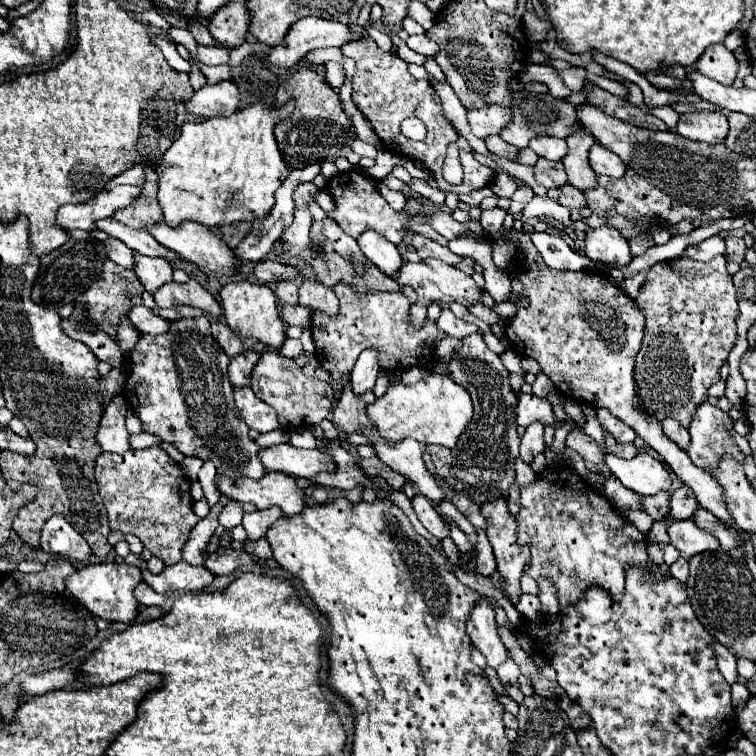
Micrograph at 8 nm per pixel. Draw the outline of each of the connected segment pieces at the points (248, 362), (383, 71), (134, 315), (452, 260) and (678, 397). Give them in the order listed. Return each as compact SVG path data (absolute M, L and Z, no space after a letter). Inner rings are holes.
M244 351L240 353L240 357L234 357L228 365L232 385L250 385L250 373L256 361L258 361L256 351Z
M360 37L356 41L350 41L350 43L342 45L340 49L342 49L344 57L350 57L356 61L356 73L352 77L352 85L354 85L352 99L354 99L356 107L364 113L364 117L370 121L376 135L382 139L386 151L422 161L432 171L434 179L438 181L438 189L442 189L444 193L454 191L454 193L462 195L462 193L470 193L470 191L480 189L490 183L490 179L494 177L494 171L490 167L480 165L474 159L474 155L470 155L466 151L460 151L460 163L464 169L462 183L448 185L448 181L442 177L442 163L446 159L446 149L450 143L458 141L458 131L444 117L442 107L440 107L440 97L436 95L434 87L428 81L414 79L408 71L408 63L404 59L400 59L396 53L382 51L376 45L376 41L370 37ZM406 117L418 117L424 121L424 125L428 127L428 135L424 141L412 141L400 133L400 125Z
M136 305L128 311L128 319L134 323L134 327L140 333L148 333L148 335L160 335L164 329L168 329L168 321L164 321L162 317L154 315L148 307L144 305Z
M414 233L414 235L412 235L412 245L416 247L416 251L418 251L418 255L420 255L422 259L434 257L434 259L440 259L440 261L444 261L444 263L448 263L448 265L456 265L456 263L462 261L460 255L452 253L448 247L444 247L444 245L436 243L434 239L428 239L428 237L420 235L420 233Z
M716 255L706 263L680 257L652 265L636 297L636 305L646 317L642 347L636 355L636 385L640 401L644 409L656 415L660 421L674 417L688 425L696 413L696 407L704 401L706 389L720 379L720 369L736 345L738 303L732 275L726 271L726 257Z

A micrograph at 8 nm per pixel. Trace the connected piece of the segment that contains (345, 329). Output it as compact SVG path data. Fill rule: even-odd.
M338 283L334 287L340 309L336 315L328 315L324 311L312 313L312 337L316 345L316 357L320 365L330 371L334 379L350 373L358 355L368 349L376 347L380 351L380 367L388 373L402 373L404 369L418 363L424 367L430 357L434 343L444 337L444 333L434 325L434 321L426 323L422 329L414 329L408 323L408 307L410 301L404 293L384 293L384 291L364 291L358 293L348 283Z

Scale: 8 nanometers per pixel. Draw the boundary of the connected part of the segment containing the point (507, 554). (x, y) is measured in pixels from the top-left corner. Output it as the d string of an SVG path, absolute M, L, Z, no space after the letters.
M504 497L484 503L482 515L488 521L486 533L494 547L498 571L506 579L506 591L510 595L510 601L516 605L522 593L520 577L530 561L530 547L518 545L518 523L516 517L508 511L508 503Z

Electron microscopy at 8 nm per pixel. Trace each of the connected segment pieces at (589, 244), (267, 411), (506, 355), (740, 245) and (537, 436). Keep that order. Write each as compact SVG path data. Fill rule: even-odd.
M604 225L598 229L588 229L584 245L586 245L584 253L594 261L628 265L632 259L628 241L622 237L622 233L618 229L610 227L610 225Z
M234 387L234 401L240 411L242 421L250 429L254 429L258 433L268 433L268 431L274 431L280 427L280 423L276 419L276 411L270 405L266 405L264 401L260 401L250 387Z
M512 349L505 351L500 358L503 365L510 373L522 374L522 372L524 372L521 367L520 355L516 355Z
M728 235L726 239L726 257L730 259L730 261L736 261L736 263L744 263L744 253L746 253L746 243L744 243L744 239L740 239L740 237L734 237L734 235Z
M532 423L520 443L520 457L530 463L538 453L542 453L546 449L544 445L544 423Z

